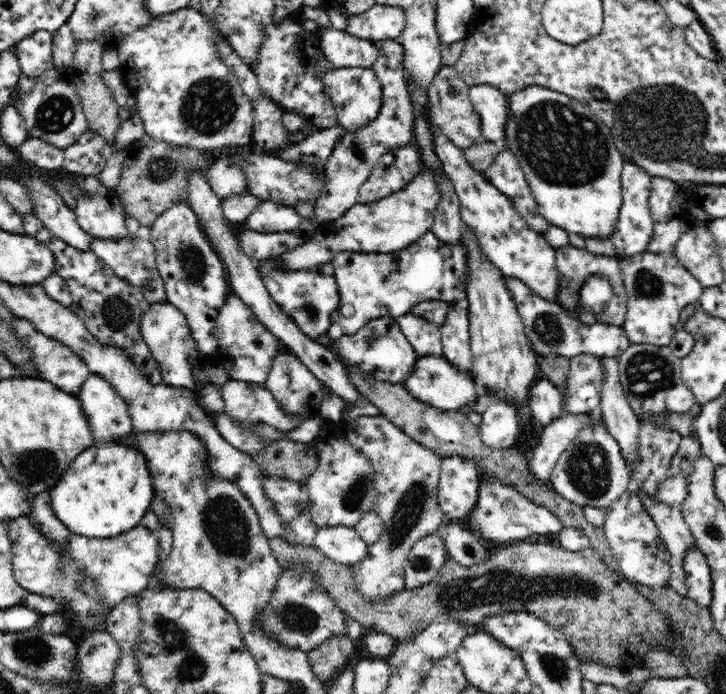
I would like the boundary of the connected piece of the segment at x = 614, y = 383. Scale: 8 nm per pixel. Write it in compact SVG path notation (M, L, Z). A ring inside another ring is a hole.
M600 357L600 360L604 367L604 380L598 411L607 431L618 440L622 458L629 467L639 446L639 419L624 394L619 379L618 357Z

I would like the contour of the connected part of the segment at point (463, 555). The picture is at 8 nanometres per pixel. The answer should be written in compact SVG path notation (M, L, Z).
M446 520L440 524L436 534L442 538L449 558L462 566L474 566L490 557L479 536L472 534L468 528Z

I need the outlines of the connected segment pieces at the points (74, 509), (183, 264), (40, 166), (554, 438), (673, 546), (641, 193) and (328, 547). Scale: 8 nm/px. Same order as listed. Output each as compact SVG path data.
M113 442L106 448L93 447L83 451L70 464L64 476L61 476L49 493L52 508L58 520L61 520L72 533L95 539L109 539L140 525L142 517L149 510L151 500L156 494L144 454Z
M182 200L159 215L150 228L149 242L155 249L157 269L163 278L168 301L184 314L197 349L206 356L218 353L218 339L214 335L215 320L228 298L228 282L221 258L210 245L187 200Z
M30 135L15 151L24 164L44 172L61 168L64 163L65 149L56 148L45 140Z
M588 413L564 414L542 429L538 436L540 442L534 448L529 461L532 476L536 481L547 484L560 455L569 448L580 430L590 424L596 424L596 421Z
M642 489L634 491L639 496L639 500L642 501L650 518L654 520L662 540L667 544L667 549L670 551L670 580L668 580L668 587L685 593L687 586L683 558L688 549L697 549L692 531L686 524L683 514L680 512L680 507L656 501L654 497L646 494Z
M625 161L621 176L621 192L623 197L617 228L610 237L602 239L586 239L585 250L607 257L623 258L647 251L653 236L653 220L649 212L651 177L632 161Z
M320 527L313 546L323 555L349 567L360 562L368 553L369 544L361 539L355 527Z

